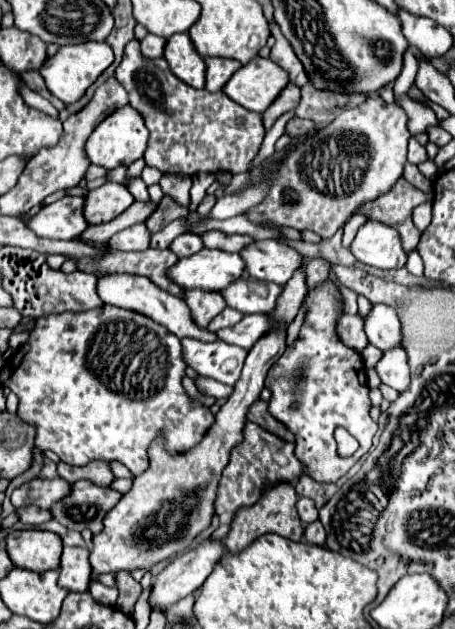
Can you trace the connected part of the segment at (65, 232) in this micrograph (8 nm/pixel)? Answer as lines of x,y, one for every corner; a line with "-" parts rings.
62,198
60,200
60,224
44,224
44,226
28,226
38,238
50,238
50,240
72,240
80,236
88,222
82,214
84,210
84,198

